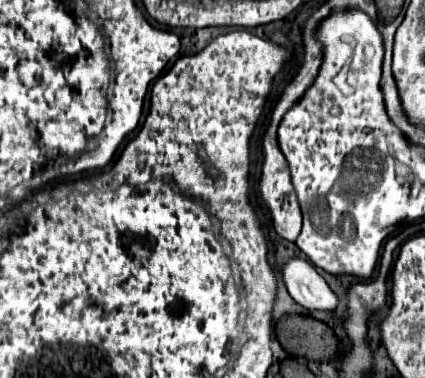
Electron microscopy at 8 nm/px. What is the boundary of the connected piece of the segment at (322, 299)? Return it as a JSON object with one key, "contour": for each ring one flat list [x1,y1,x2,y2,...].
{"contour":[[288,259,282,267,282,275,292,299,308,311,336,311,338,297,318,275,316,267,304,259]]}

